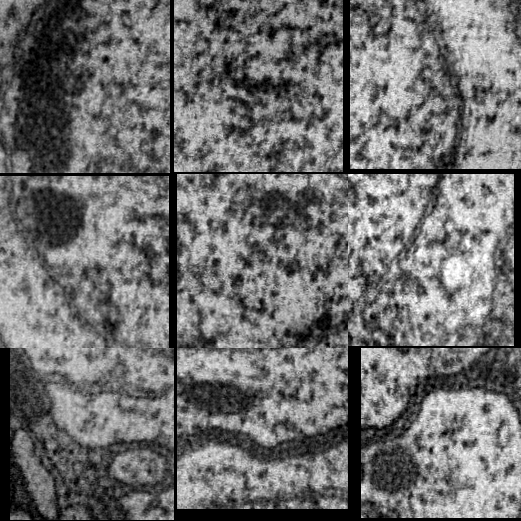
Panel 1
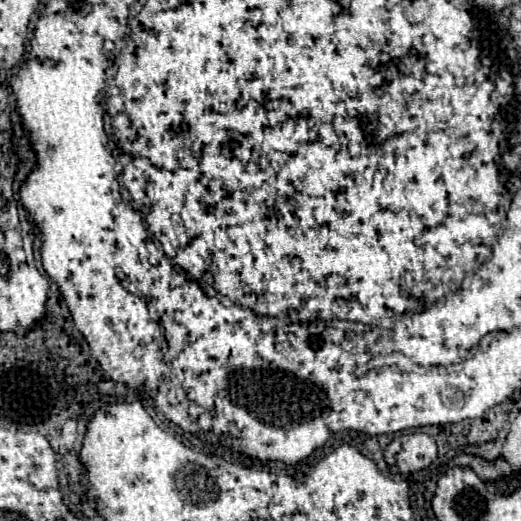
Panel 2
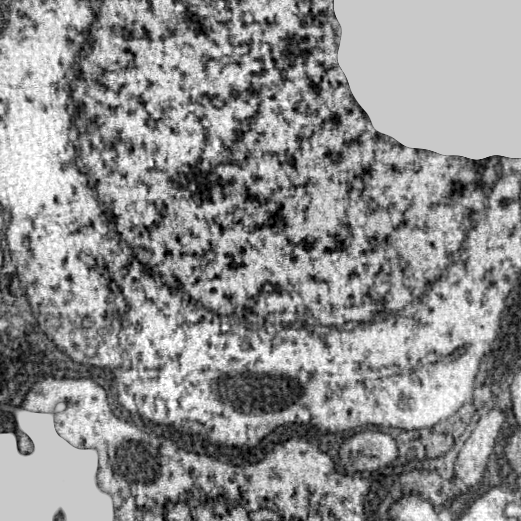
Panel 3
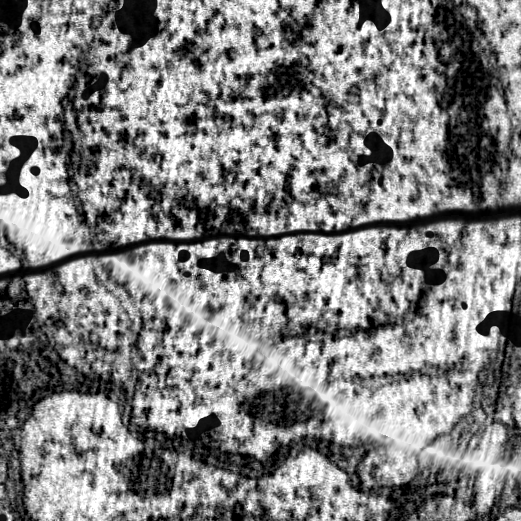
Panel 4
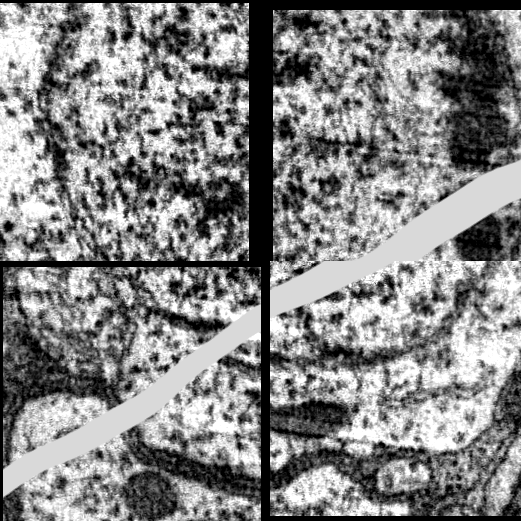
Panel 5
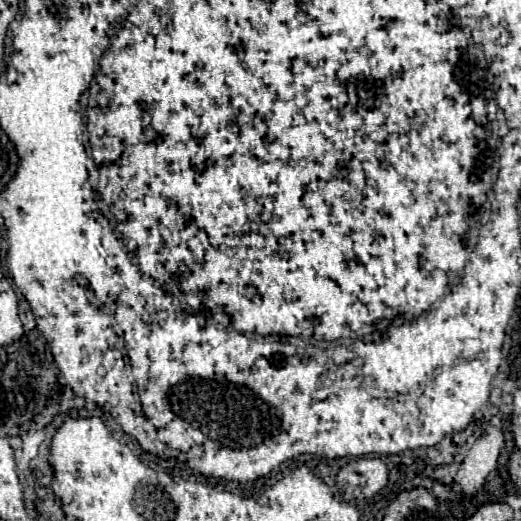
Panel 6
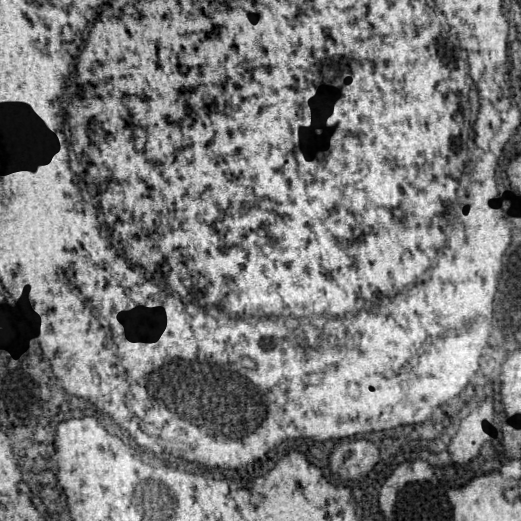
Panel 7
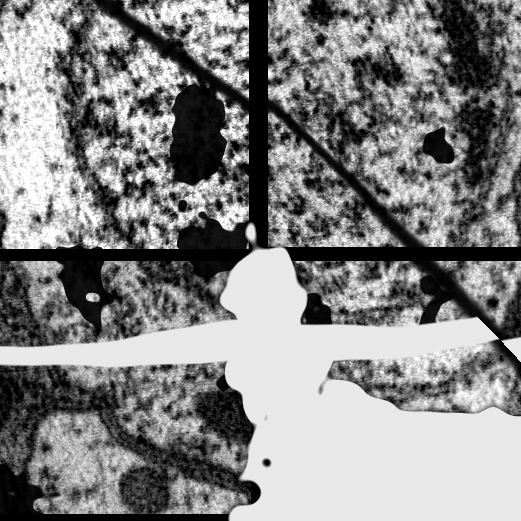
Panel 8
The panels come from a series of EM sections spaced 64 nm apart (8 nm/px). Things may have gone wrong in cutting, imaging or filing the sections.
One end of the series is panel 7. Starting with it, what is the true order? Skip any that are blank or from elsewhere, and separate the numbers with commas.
7, 6, 2, 8, 3, 4, 5, 1

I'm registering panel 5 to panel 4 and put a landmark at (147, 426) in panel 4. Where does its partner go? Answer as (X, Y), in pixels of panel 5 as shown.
(151, 451)

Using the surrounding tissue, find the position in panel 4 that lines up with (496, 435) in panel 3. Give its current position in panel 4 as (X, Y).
(496, 449)

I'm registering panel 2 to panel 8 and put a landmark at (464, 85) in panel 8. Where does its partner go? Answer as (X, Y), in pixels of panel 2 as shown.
(490, 71)

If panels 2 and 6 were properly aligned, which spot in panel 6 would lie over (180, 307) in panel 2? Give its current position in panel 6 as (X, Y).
(144, 320)

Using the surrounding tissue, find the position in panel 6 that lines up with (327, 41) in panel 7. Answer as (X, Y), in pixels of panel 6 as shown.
(354, 61)

